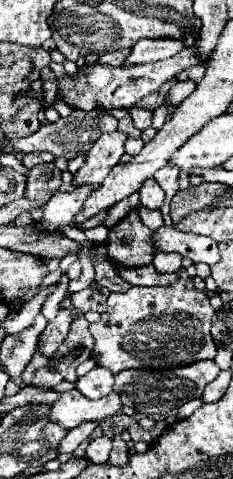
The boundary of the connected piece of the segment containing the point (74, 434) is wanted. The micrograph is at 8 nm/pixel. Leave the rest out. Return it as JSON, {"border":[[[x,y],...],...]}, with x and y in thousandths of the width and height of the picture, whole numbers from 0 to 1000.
{"border":[[[352,883],[352,887],[300,896],[300,900],[275,908],[275,916],[258,916],[258,925],[249,925],[249,933],[240,933],[249,946],[318,946],[318,937],[326,937],[361,916],[378,916],[403,896],[412,896],[412,883]]]}

